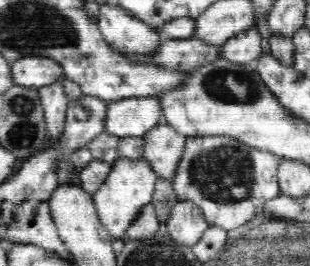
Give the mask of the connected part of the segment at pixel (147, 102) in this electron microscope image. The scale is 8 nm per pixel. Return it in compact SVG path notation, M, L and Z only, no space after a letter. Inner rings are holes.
M155 96L121 99L108 103L103 132L126 138L143 137L162 123L161 103Z

